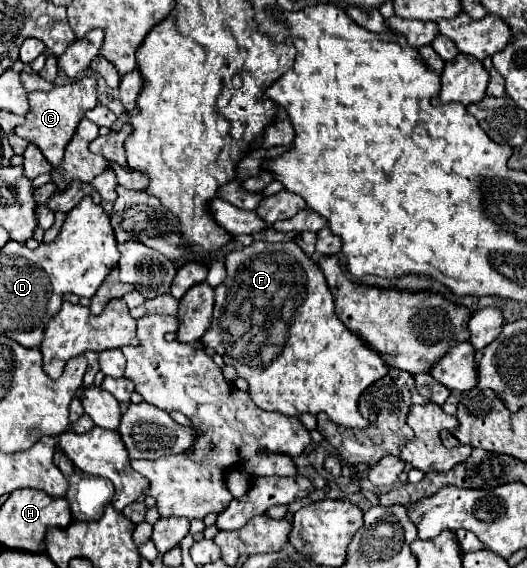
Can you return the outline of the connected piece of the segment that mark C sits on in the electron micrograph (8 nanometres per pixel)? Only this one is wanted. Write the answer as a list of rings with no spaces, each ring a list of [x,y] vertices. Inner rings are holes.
[[[82,78],[64,86],[56,86],[50,92],[30,92],[28,94],[28,102],[30,102],[30,110],[26,114],[26,122],[22,126],[16,126],[16,134],[32,144],[36,144],[42,154],[46,156],[46,160],[52,166],[58,166],[64,158],[64,148],[70,142],[76,126],[80,124],[80,120],[84,118],[86,110],[96,106],[96,78]]]

